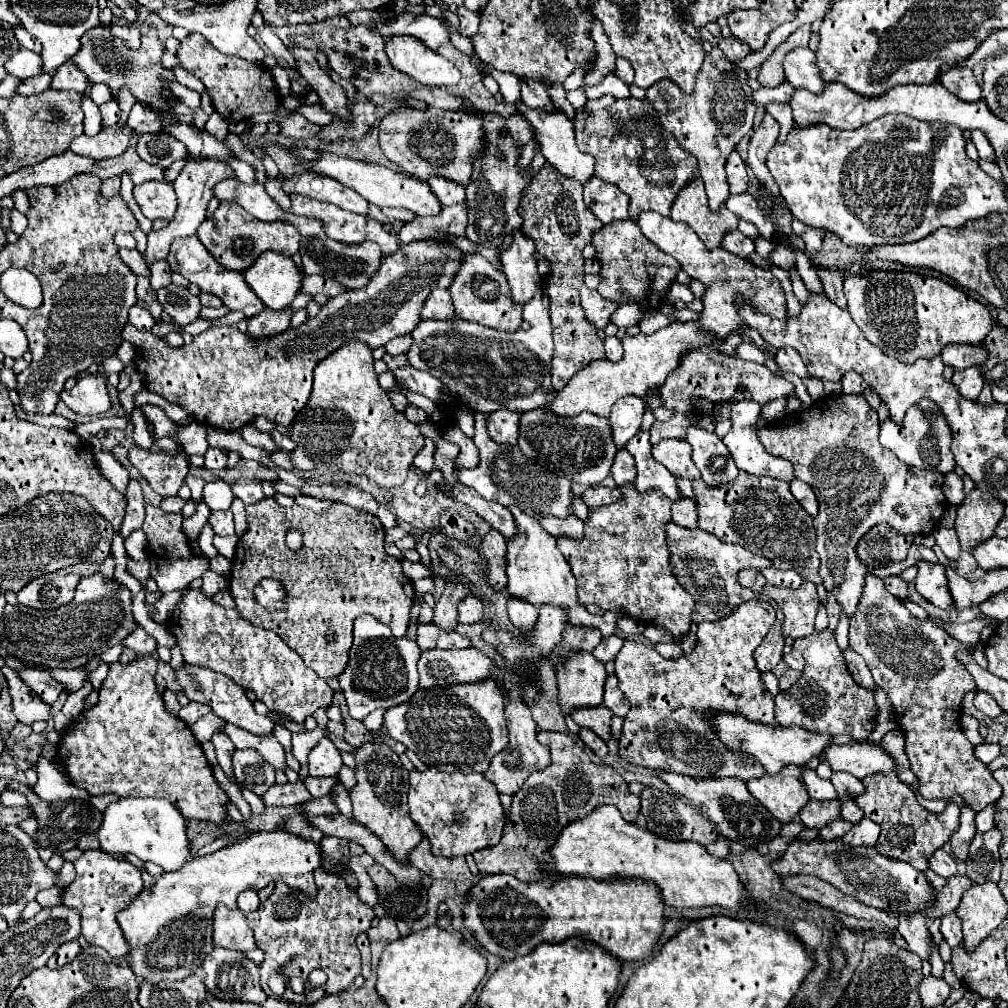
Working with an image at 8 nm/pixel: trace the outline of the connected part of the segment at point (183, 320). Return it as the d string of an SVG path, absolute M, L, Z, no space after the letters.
M169 284L165 288L157 290L159 302L163 306L163 310L169 312L169 316L177 322L177 324L191 324L199 318L201 312L201 302L199 296L189 294L189 290L185 286L177 286L177 284Z

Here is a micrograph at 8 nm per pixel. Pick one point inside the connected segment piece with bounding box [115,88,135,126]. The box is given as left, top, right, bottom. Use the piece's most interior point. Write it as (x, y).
(125, 100)

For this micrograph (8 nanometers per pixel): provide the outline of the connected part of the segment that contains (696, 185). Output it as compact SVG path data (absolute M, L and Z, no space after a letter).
M693 180L687 188L683 188L683 192L679 192L675 204L671 206L671 220L689 224L709 250L719 248L723 236L731 230L737 230L739 222L739 218L725 206L719 216L709 210L703 180Z

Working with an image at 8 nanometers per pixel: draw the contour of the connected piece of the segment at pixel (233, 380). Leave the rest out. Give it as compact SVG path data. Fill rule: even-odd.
M409 244L395 256L381 262L373 278L357 290L329 298L317 316L307 318L299 328L279 336L251 342L235 326L215 326L193 336L191 344L171 348L163 338L125 326L123 338L135 346L135 368L147 390L157 392L167 402L179 404L205 426L219 430L239 430L255 416L265 416L273 424L287 426L307 404L313 386L313 368L331 352L351 340L361 340L369 348L385 346L395 336L403 336L419 324L423 302L435 288L449 288L463 252L451 244Z

